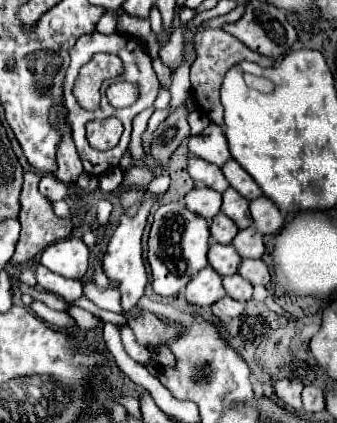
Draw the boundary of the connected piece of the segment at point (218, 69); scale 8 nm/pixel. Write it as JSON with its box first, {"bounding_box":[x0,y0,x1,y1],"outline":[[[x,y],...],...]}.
{"bounding_box":[191,29,275,125],"outline":[[[205,29],[205,31],[197,33],[195,39],[197,39],[197,59],[191,65],[191,93],[195,95],[195,101],[199,103],[199,111],[203,111],[211,123],[223,125],[223,105],[219,101],[219,87],[221,87],[225,73],[233,65],[237,65],[245,59],[249,59],[251,63],[257,63],[261,67],[271,67],[275,61],[271,57],[265,57],[265,55],[259,55],[259,53],[247,49],[241,41],[237,41],[223,29]]]}

